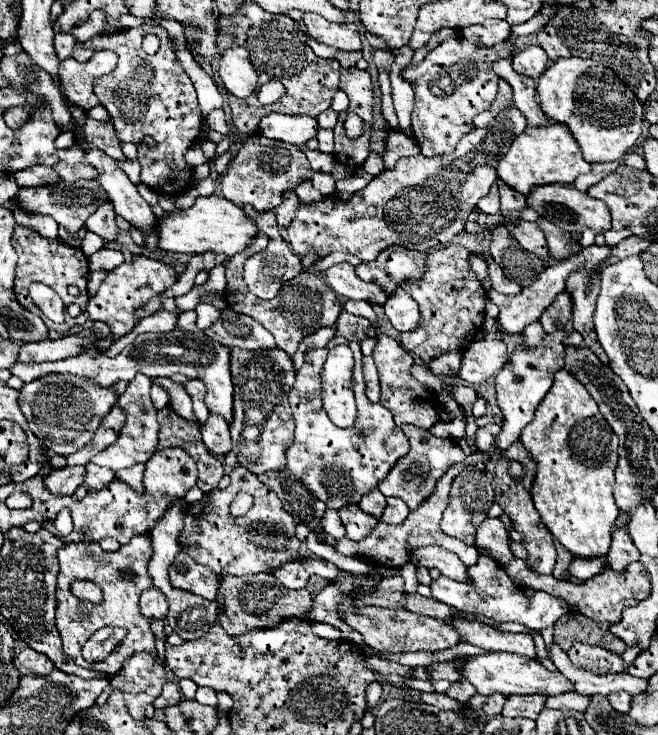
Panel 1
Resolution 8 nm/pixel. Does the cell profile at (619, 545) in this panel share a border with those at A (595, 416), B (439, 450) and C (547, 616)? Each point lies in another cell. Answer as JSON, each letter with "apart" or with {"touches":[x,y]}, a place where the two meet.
{"A":{"touches":[610,542]},"B":"apart","C":"apart"}

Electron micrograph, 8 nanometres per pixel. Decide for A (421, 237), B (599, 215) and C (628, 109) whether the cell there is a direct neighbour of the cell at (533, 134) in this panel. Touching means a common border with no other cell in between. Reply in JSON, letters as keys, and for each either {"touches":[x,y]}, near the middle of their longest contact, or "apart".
{"A":{"touches":[507,150]},"B":{"touches":[548,183]},"C":{"touches":[575,138]}}

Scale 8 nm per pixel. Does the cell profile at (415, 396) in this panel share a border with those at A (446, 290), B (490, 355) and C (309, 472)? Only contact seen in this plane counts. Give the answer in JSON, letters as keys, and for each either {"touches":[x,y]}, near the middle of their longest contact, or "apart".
{"A":{"touches":[409,351]},"B":"apart","C":{"touches":[390,413]}}

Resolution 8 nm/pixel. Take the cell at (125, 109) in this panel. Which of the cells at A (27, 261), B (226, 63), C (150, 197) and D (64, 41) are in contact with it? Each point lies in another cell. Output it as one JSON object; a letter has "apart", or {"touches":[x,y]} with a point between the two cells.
{"A":"apart","B":"apart","C":{"touches":[150,187]},"D":{"touches":[73,49]}}

